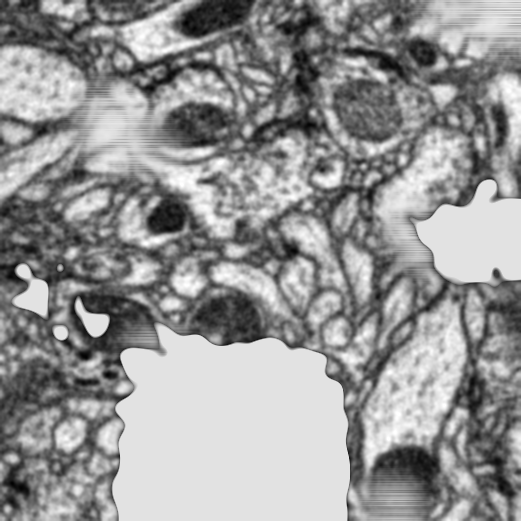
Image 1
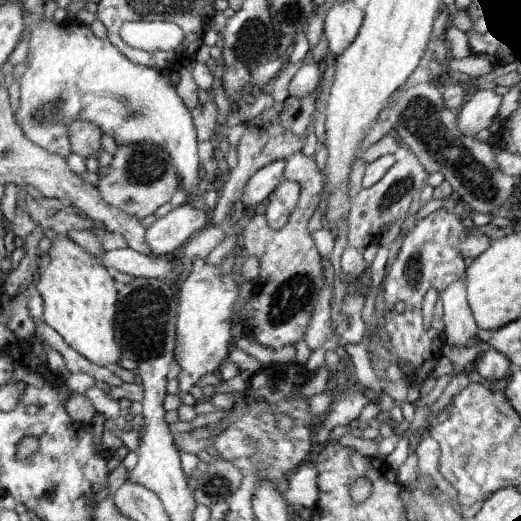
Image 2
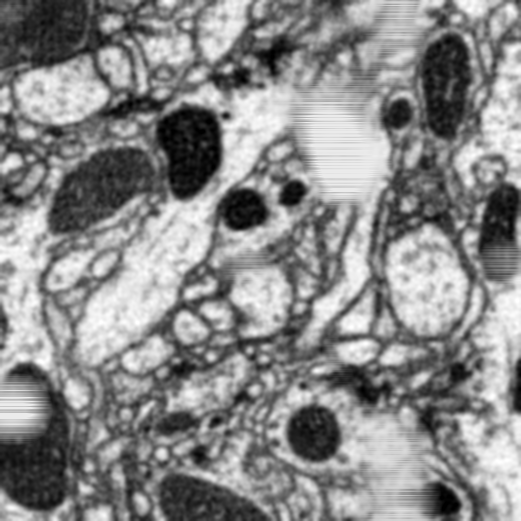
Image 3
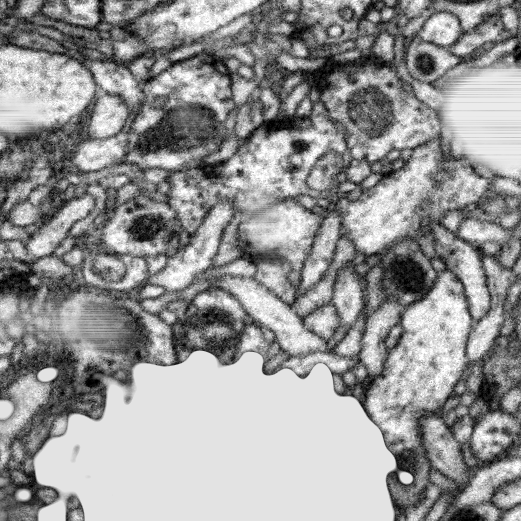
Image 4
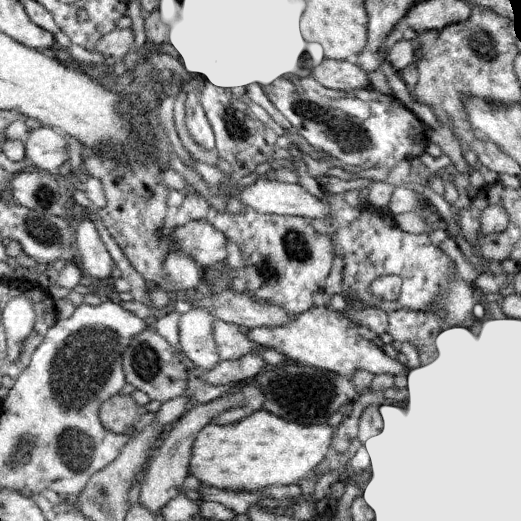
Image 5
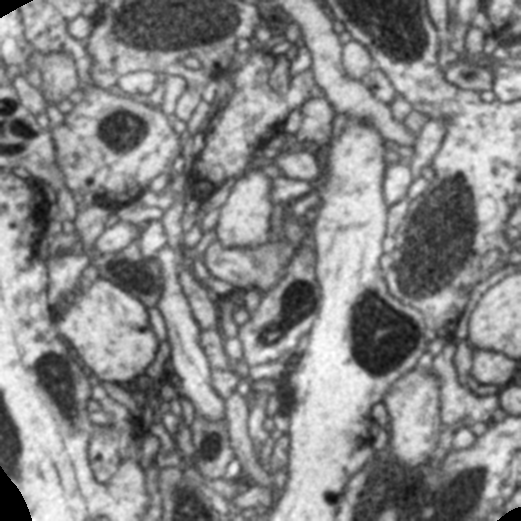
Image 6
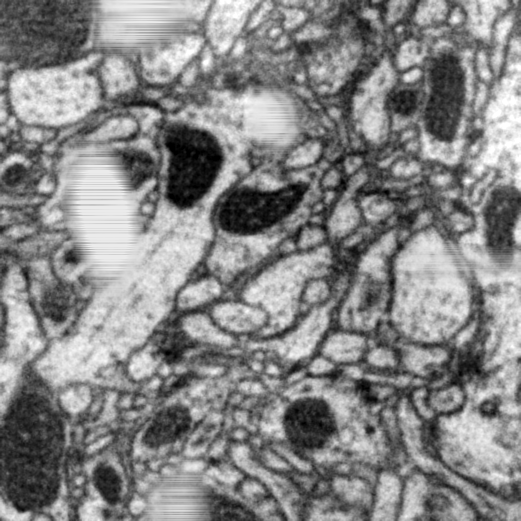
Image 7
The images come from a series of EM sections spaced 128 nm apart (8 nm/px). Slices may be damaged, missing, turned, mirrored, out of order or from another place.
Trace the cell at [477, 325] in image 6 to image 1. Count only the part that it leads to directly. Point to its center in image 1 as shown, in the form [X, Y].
[39, 85]

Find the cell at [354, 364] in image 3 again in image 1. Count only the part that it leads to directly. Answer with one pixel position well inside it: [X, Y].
[255, 282]

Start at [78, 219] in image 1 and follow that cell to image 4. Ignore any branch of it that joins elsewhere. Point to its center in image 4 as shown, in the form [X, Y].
[45, 241]

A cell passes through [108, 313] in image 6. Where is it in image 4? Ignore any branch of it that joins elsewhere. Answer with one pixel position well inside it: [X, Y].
[420, 374]

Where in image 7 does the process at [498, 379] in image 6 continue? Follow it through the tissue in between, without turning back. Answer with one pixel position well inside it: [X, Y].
[120, 76]

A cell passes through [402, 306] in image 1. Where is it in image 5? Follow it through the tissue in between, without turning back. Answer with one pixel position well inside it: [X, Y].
[166, 477]

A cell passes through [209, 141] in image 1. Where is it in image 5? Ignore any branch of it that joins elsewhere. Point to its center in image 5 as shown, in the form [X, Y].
[393, 134]

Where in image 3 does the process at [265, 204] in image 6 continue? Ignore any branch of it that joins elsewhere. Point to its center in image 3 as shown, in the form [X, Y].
[262, 295]

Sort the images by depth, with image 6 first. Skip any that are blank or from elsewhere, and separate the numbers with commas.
6, 3, 7, 2, 5, 4, 1

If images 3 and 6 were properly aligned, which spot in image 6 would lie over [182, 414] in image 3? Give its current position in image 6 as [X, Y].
[254, 88]

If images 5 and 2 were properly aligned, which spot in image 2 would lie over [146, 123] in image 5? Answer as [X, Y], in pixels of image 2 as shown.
[377, 113]

